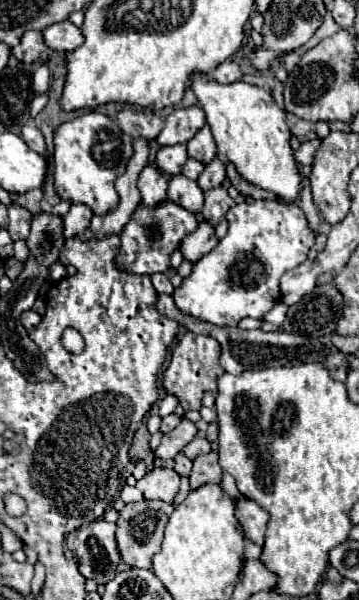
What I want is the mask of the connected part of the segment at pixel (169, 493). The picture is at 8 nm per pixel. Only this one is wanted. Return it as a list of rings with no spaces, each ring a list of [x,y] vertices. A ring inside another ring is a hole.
[[[154,467],[136,483],[136,487],[144,493],[144,499],[160,499],[170,503],[180,489],[180,475],[174,469]]]

